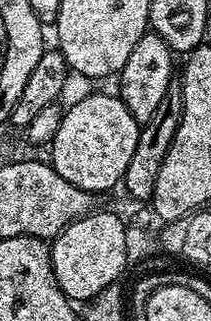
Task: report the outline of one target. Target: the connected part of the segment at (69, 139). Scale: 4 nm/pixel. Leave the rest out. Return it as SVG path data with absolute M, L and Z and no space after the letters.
M89 93L65 109L59 131L55 131L55 139L51 142L51 164L67 183L75 183L75 187L83 187L83 191L100 195L124 182L140 134L141 126L131 111L127 111L120 96Z

